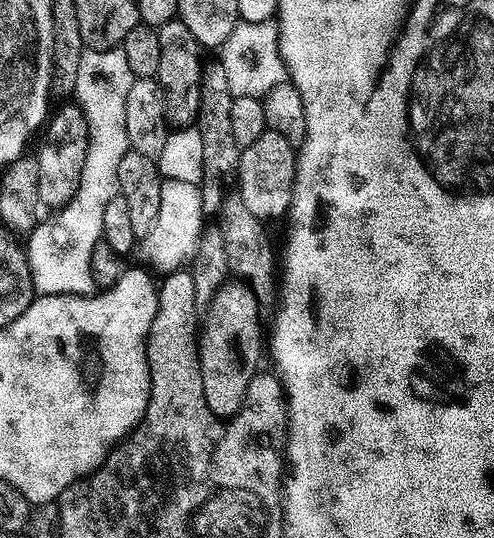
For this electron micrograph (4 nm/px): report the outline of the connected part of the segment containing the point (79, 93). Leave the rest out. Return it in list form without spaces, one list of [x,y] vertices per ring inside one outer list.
[[[85,48],[82,59],[78,59],[78,79],[74,90],[75,104],[84,112],[88,124],[88,146],[86,163],[82,163],[82,175],[78,191],[70,203],[55,210],[48,218],[41,220],[26,237],[28,266],[32,282],[39,296],[88,295],[97,288],[90,275],[90,255],[96,242],[102,237],[102,211],[106,203],[117,196],[116,162],[129,152],[126,127],[119,116],[126,111],[126,94],[130,92],[134,78],[130,63],[126,63],[123,48]]]

